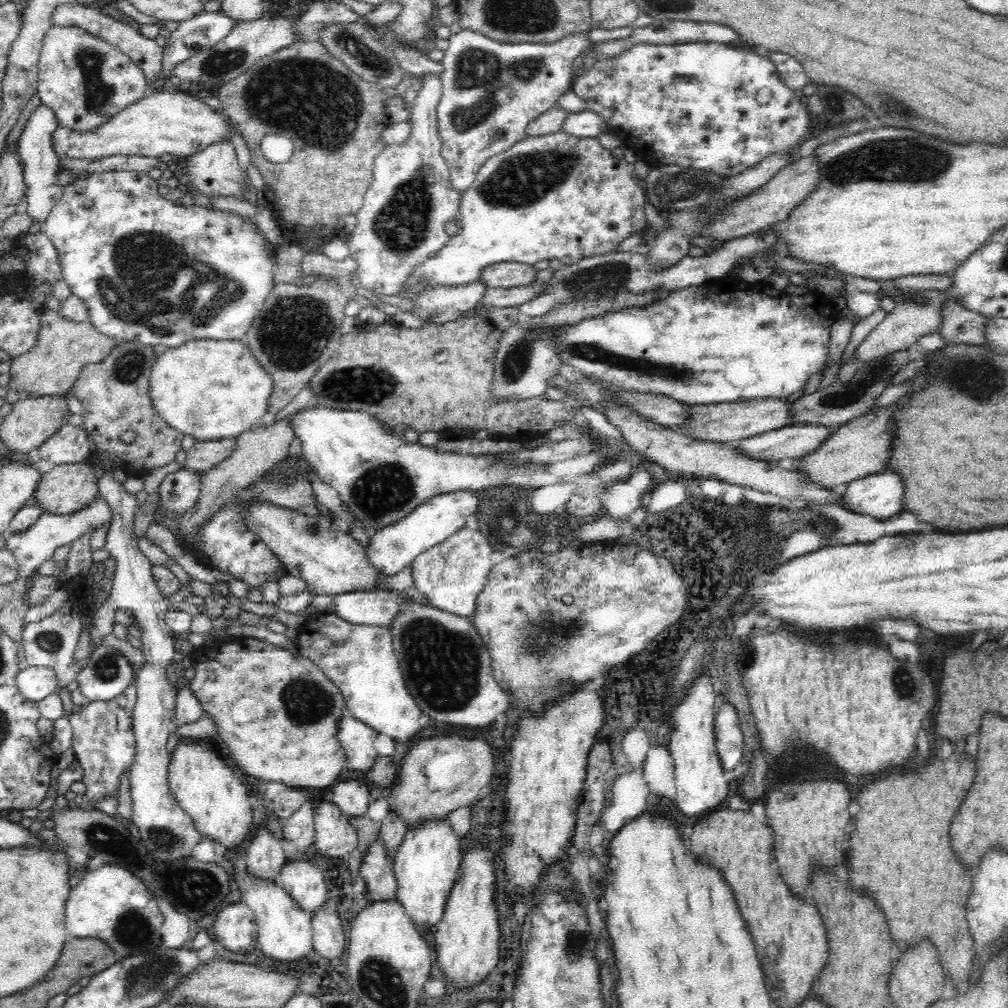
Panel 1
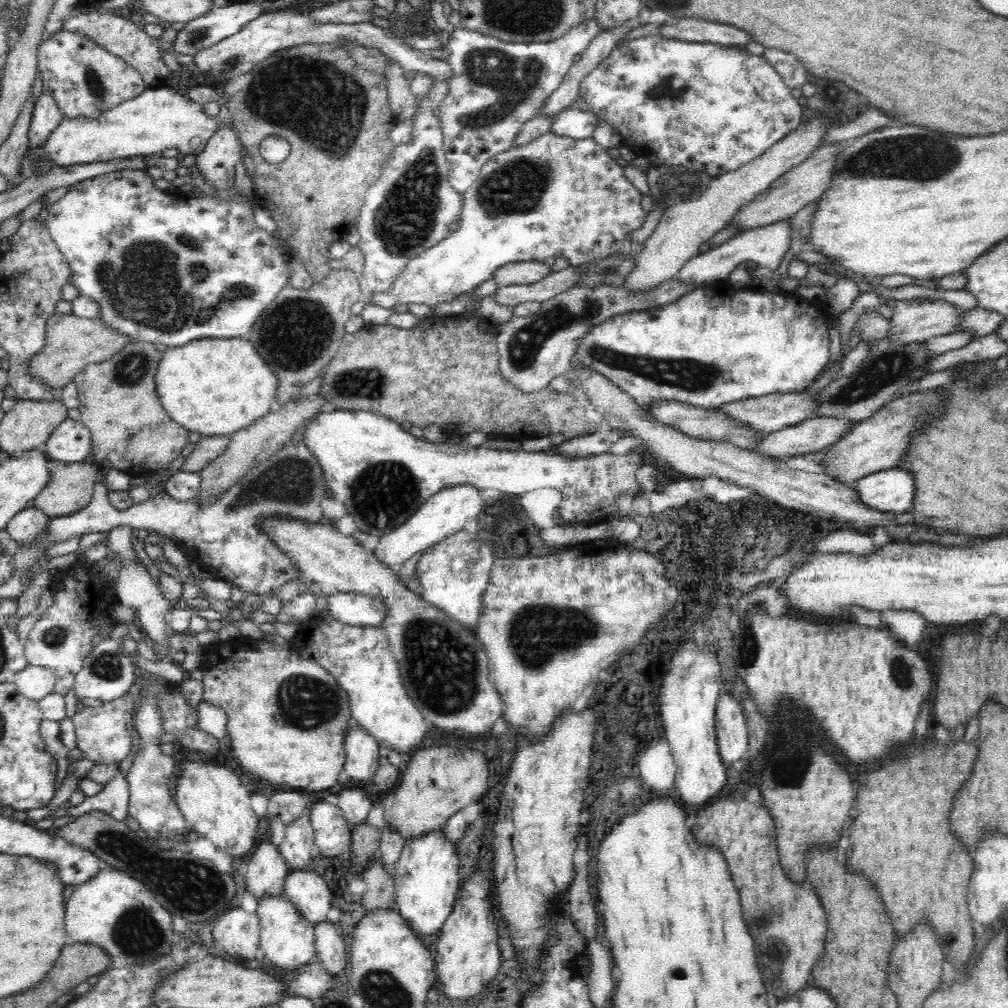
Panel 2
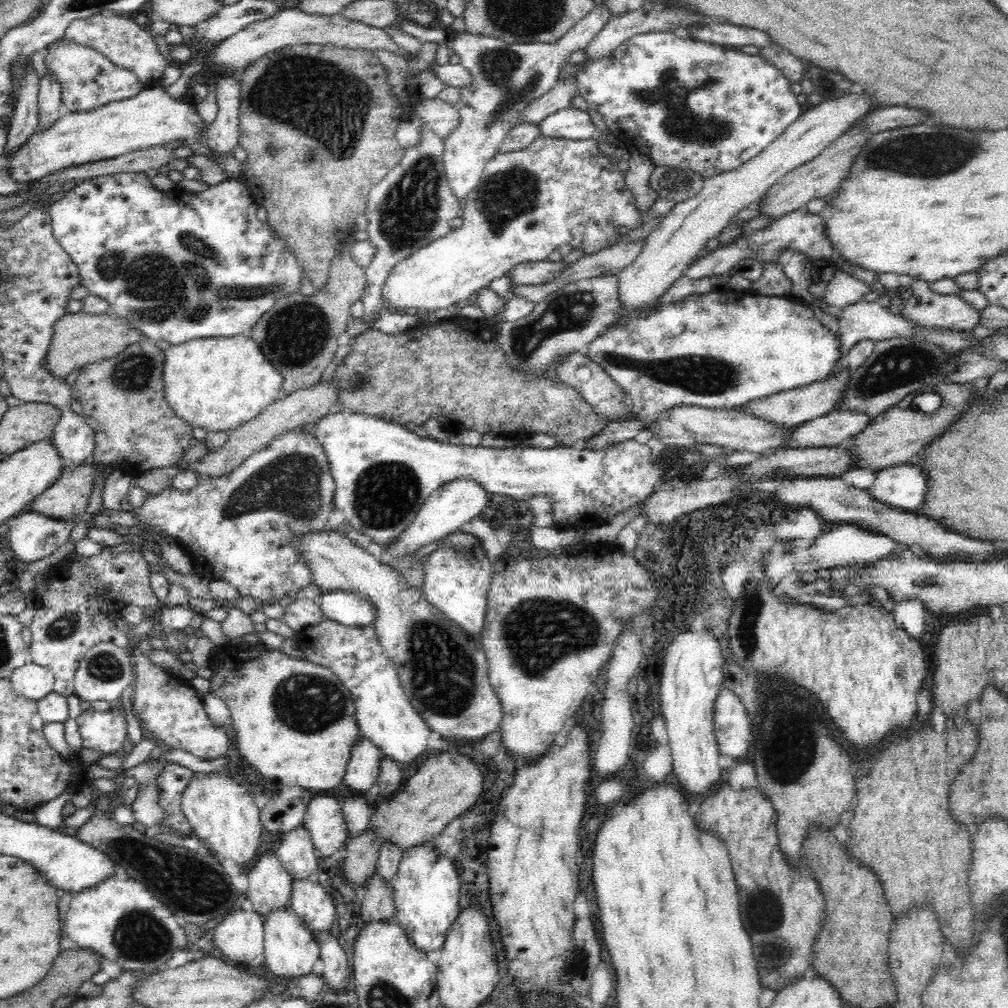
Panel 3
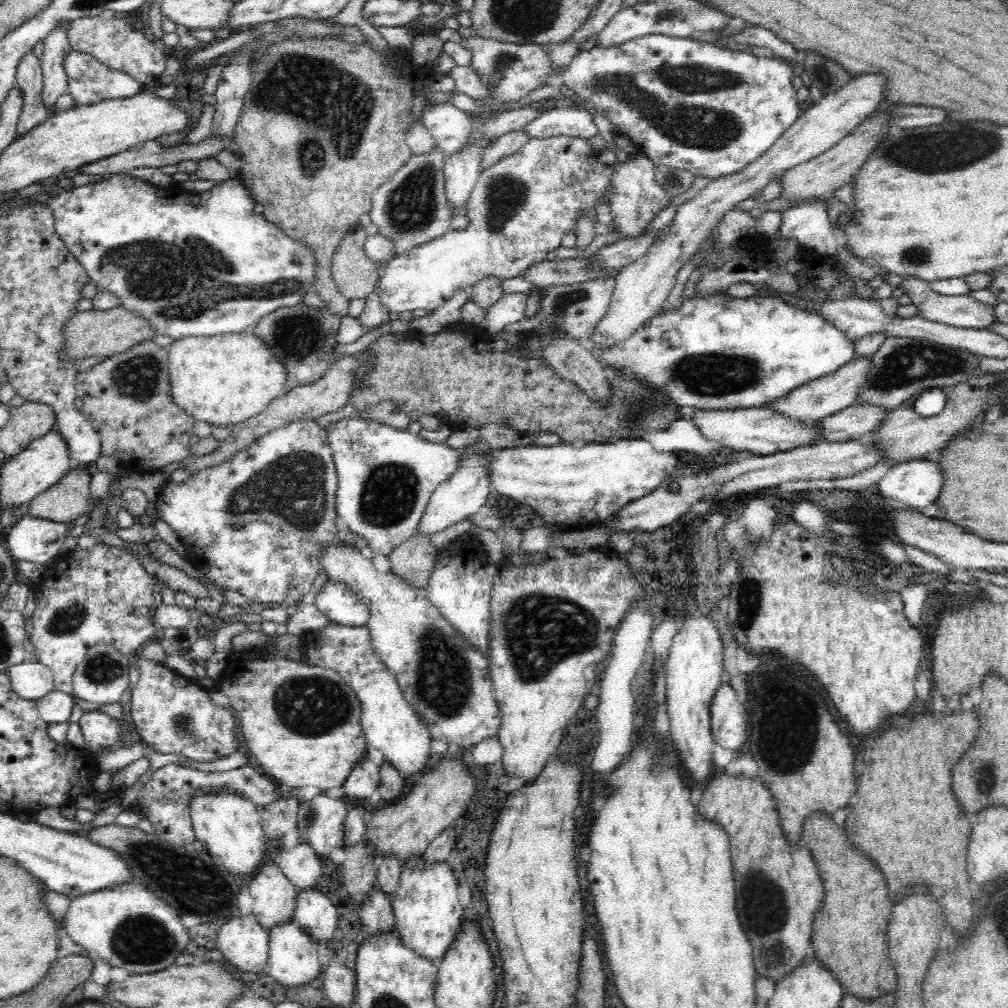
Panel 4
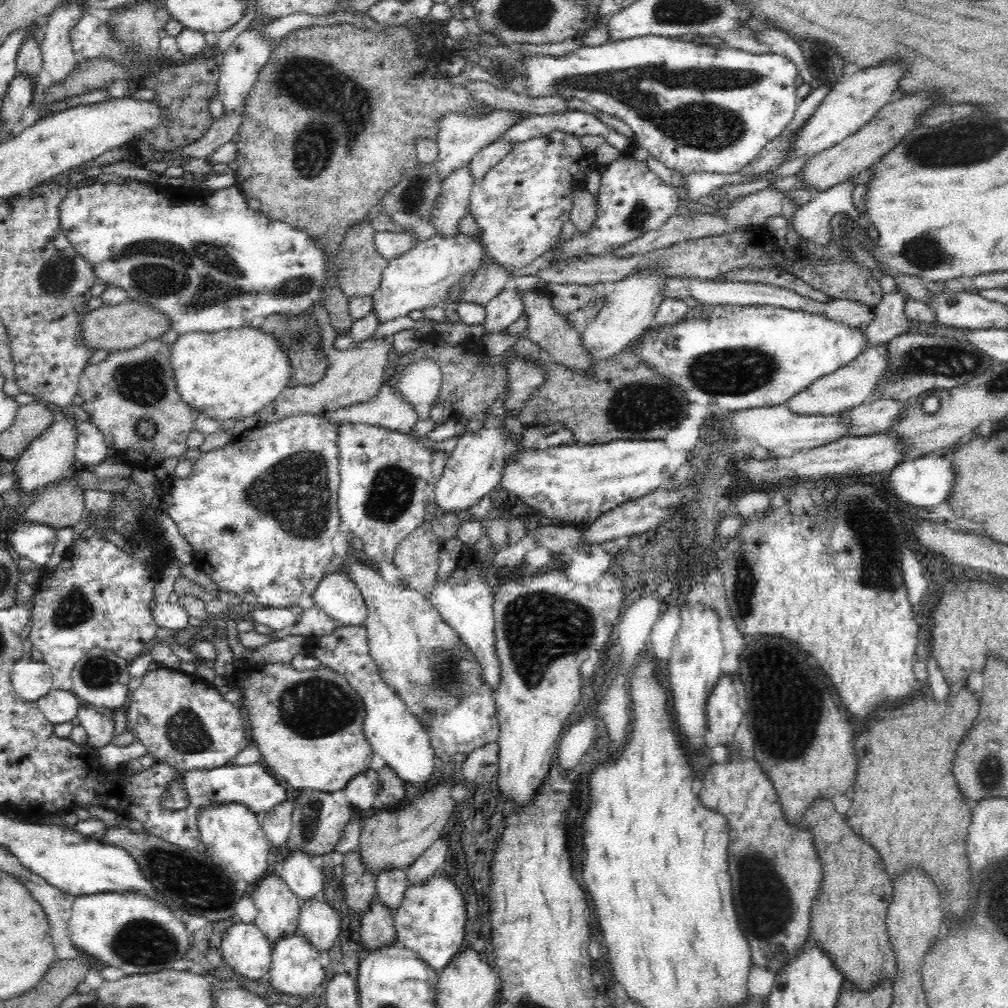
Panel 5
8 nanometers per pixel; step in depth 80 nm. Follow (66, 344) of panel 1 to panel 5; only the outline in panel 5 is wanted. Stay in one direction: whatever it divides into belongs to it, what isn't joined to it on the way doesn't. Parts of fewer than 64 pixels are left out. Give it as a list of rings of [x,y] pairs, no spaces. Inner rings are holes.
[[[126,300],[109,307],[101,306],[88,311],[88,314],[82,318],[83,344],[92,352],[100,349],[108,353],[128,350],[148,340],[158,339],[166,330],[170,329],[170,319],[146,303],[135,300]]]

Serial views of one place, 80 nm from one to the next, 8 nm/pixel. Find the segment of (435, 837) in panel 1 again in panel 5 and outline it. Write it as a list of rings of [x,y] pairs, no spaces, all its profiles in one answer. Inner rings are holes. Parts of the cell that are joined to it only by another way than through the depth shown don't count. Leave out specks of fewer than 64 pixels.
[[[436,872],[420,884],[408,882],[393,916],[396,940],[408,950],[413,950],[437,972],[442,972],[444,966],[450,964],[451,957],[461,949],[467,918],[465,896],[446,874]]]

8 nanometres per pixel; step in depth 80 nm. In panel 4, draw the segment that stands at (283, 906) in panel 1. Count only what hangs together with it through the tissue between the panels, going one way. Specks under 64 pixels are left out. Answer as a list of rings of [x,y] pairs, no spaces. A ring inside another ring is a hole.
[[[292,918],[286,923],[281,923],[276,927],[268,930],[268,962],[267,970],[268,975],[272,976],[278,984],[282,986],[304,986],[308,982],[317,982],[316,977],[320,974],[320,953],[318,952],[317,941],[314,941],[309,934],[306,934],[300,926],[297,926],[296,921]]]

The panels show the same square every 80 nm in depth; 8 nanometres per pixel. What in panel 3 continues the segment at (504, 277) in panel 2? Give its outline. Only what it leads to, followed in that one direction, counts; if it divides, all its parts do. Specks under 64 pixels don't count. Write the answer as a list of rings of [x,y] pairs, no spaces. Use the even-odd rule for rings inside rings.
[[[549,259],[540,262],[524,262],[516,265],[510,272],[504,274],[508,281],[514,285],[538,285],[554,280],[560,270],[567,266],[559,262],[553,262]]]

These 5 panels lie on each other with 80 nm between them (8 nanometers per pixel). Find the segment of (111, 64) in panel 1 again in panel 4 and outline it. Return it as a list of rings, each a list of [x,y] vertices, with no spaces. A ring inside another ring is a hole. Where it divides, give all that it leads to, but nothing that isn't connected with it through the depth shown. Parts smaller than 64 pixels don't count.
[[[70,48],[70,52],[64,56],[62,67],[66,71],[67,92],[71,94],[72,107],[90,106],[100,101],[130,98],[145,89],[141,82],[124,71],[112,70],[91,54],[73,48]]]

